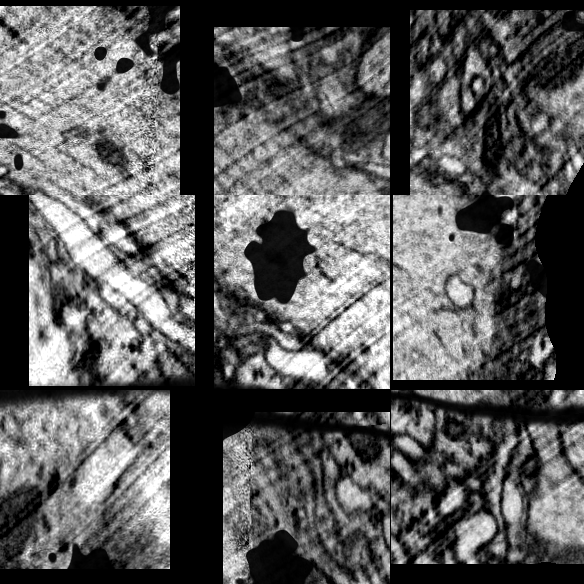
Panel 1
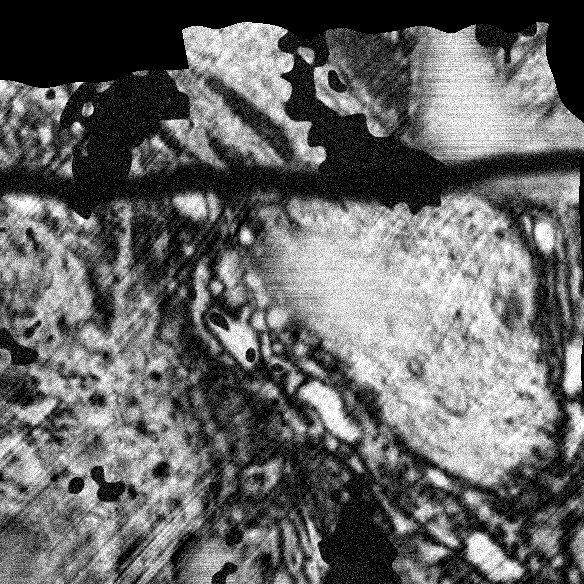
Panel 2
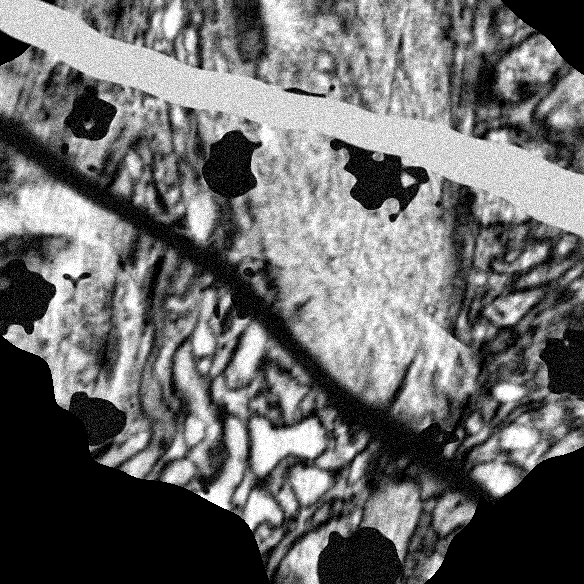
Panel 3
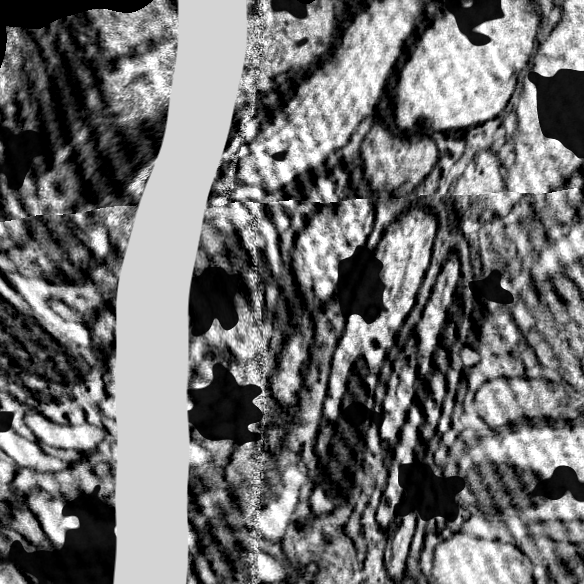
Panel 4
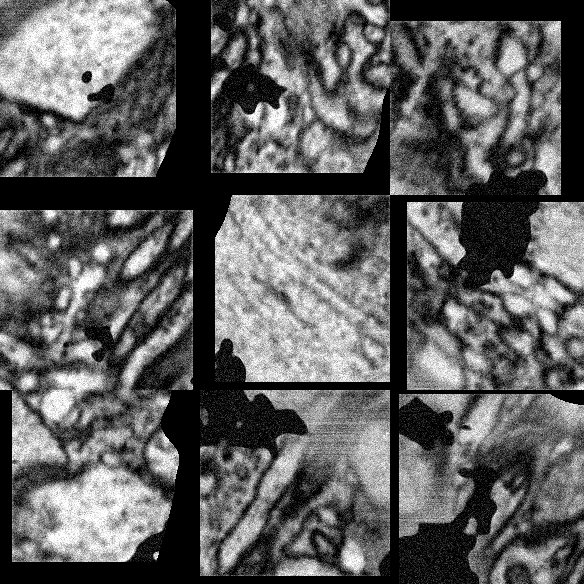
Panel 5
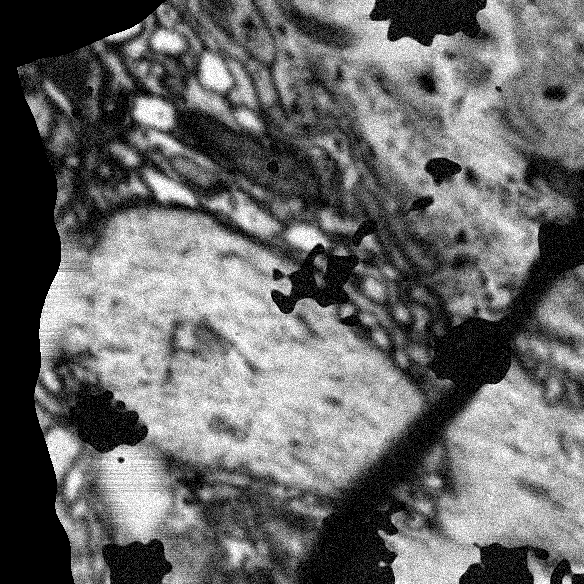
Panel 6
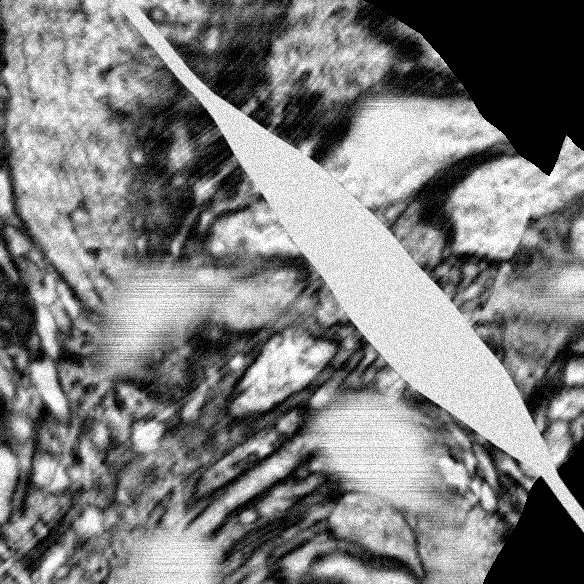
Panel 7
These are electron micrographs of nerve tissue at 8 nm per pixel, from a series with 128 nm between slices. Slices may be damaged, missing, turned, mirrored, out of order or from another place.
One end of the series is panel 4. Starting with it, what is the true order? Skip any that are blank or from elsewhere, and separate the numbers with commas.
4, 7, 5, 3, 1, 6, 2

